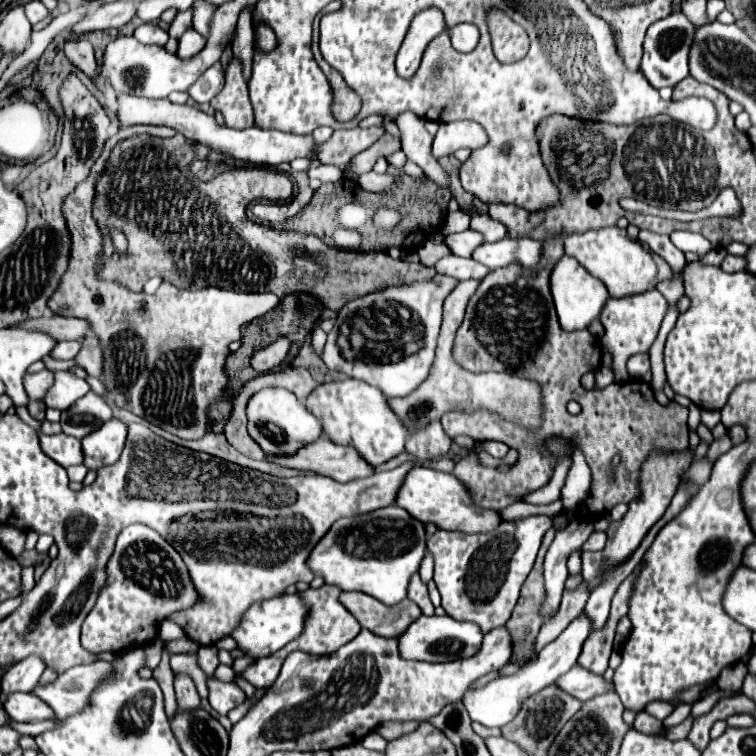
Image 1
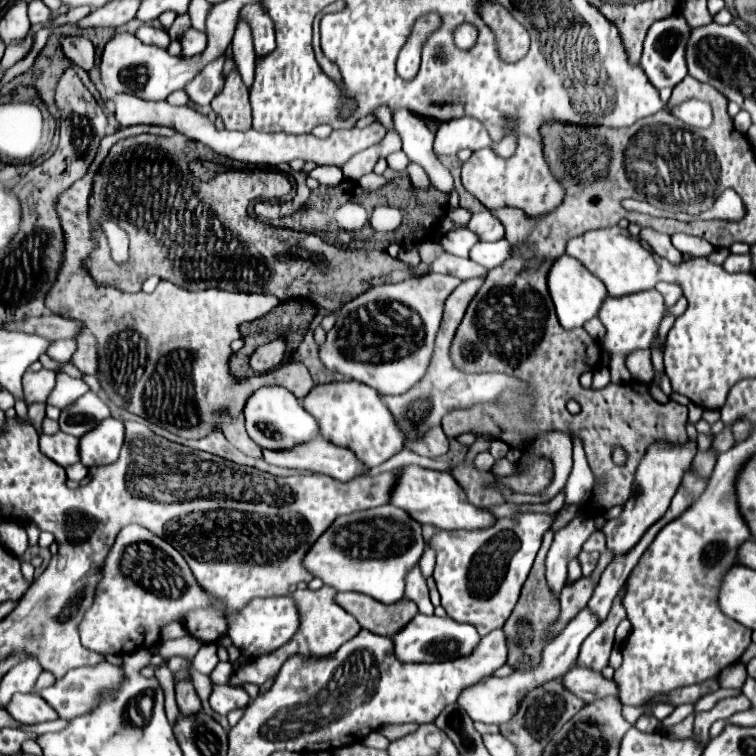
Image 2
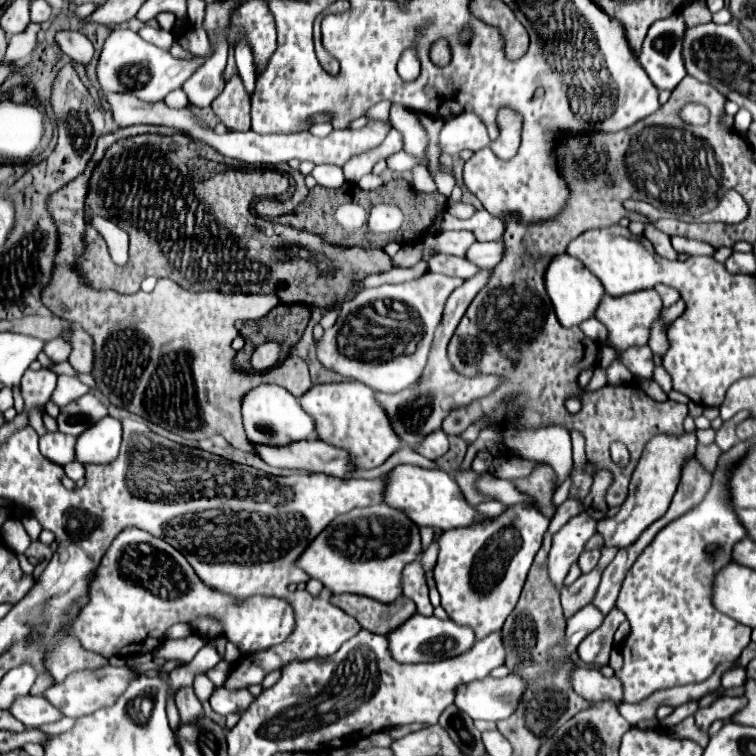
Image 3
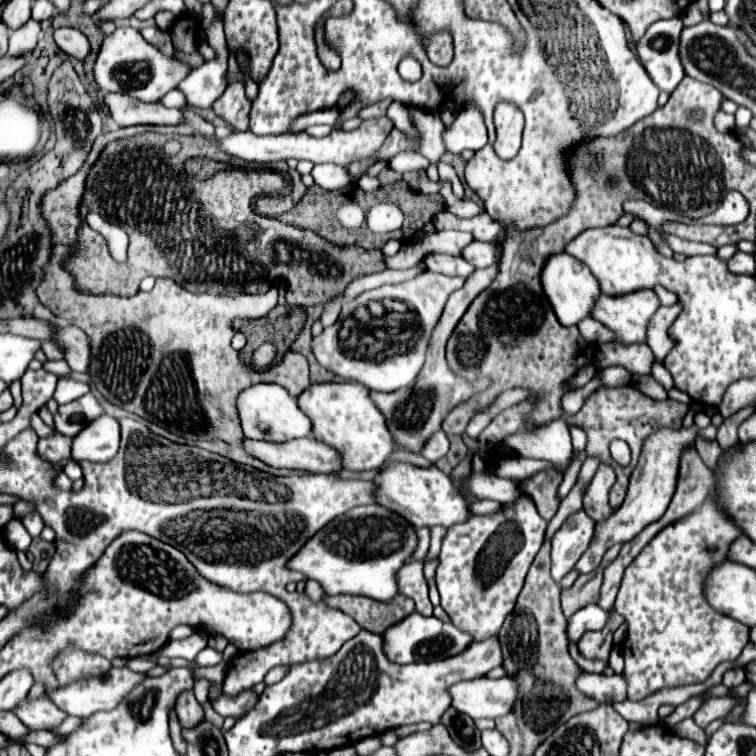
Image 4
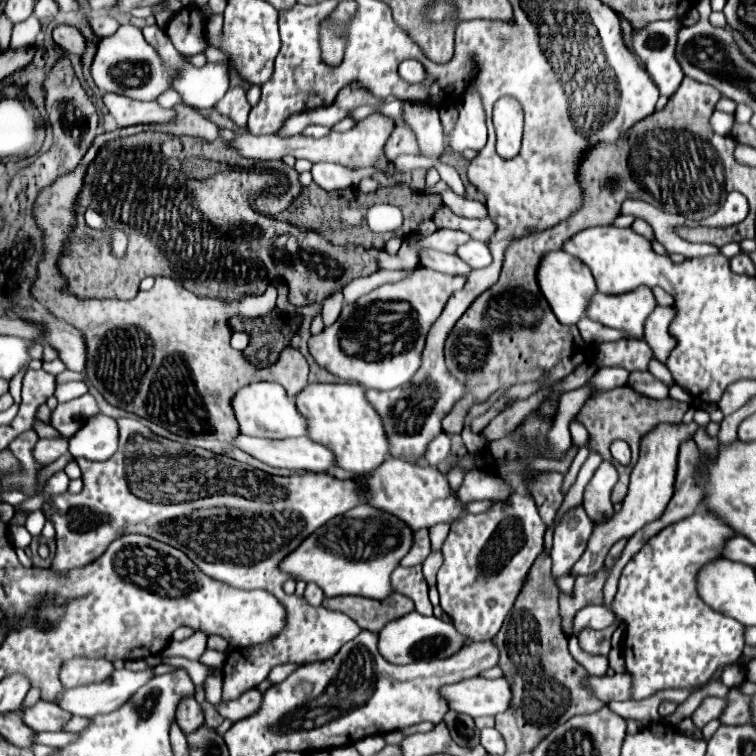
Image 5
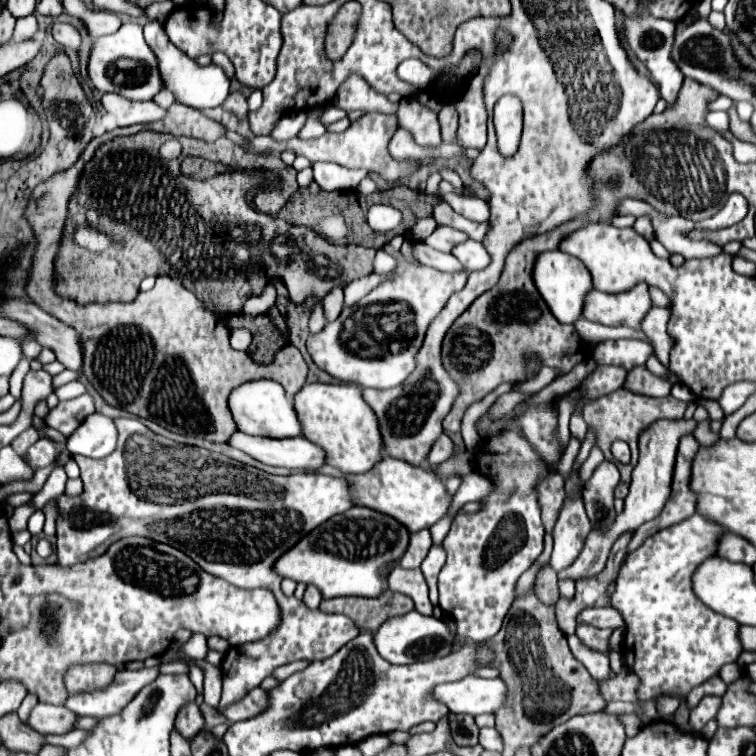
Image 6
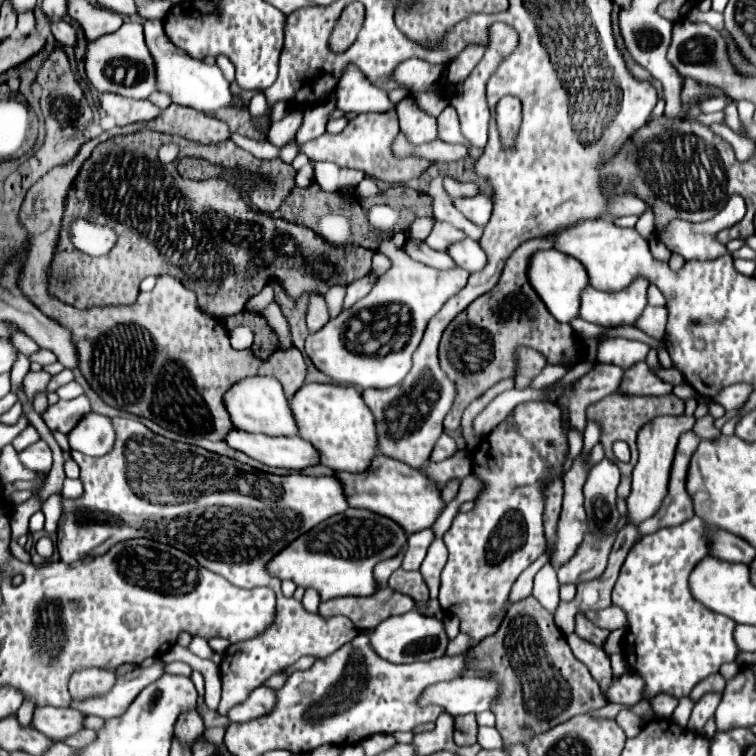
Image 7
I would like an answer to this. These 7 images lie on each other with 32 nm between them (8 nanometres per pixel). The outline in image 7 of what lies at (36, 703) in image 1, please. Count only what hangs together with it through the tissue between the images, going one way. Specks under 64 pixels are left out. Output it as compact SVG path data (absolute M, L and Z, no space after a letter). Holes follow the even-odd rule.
M38 706L34 708L32 726L38 732L44 732L48 738L62 740L82 728L84 714L72 708L52 708L52 706Z

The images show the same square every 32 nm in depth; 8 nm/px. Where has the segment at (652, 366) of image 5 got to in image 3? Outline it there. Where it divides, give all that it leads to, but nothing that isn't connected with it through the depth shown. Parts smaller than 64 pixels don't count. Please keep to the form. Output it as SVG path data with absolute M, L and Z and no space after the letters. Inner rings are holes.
M663 366L655 367L653 379L667 394L672 390L672 379Z

